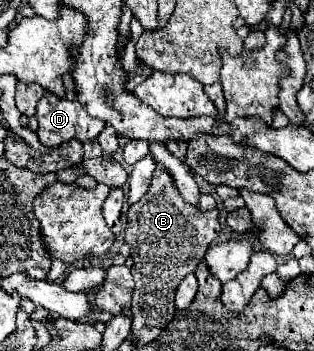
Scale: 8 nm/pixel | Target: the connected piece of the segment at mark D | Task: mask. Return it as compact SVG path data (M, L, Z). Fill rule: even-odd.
M64 81L66 87L66 97L60 99L52 93L44 93L44 97L38 101L38 109L36 109L36 119L38 119L38 139L40 143L48 145L48 147L58 147L64 141L70 139L78 139L78 141L90 141L96 139L98 133L104 129L104 121L90 117L88 113L84 113L84 107L80 105L80 101L76 101L76 83L74 81Z

